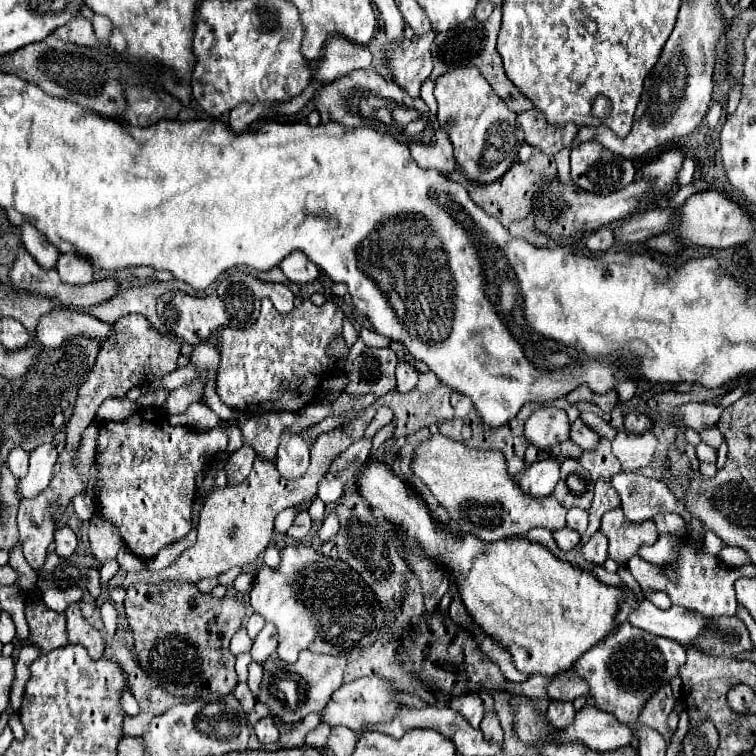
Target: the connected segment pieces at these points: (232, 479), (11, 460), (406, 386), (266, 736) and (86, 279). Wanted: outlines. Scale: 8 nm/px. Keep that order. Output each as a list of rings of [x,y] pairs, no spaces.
[[[241,446],[237,452],[233,452],[229,456],[229,460],[225,462],[225,472],[227,472],[227,484],[239,484],[243,482],[253,466],[255,460],[255,452],[249,446]]]
[[[13,448],[7,458],[7,466],[15,474],[15,478],[23,478],[27,474],[27,452],[23,448]]]
[[[399,362],[397,370],[395,370],[395,376],[397,376],[397,390],[399,392],[409,392],[409,390],[415,388],[419,372],[409,362]]]
[[[273,716],[261,718],[253,728],[255,728],[255,734],[261,744],[273,744],[279,738],[279,728],[277,728]]]
[[[61,254],[57,262],[57,272],[67,284],[89,284],[93,280],[91,262],[79,258],[79,254]]]

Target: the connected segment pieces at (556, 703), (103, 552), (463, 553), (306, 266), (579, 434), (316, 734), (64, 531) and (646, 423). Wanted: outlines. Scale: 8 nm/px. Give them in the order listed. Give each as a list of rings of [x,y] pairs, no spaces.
[[[551,700],[549,708],[547,708],[547,720],[563,730],[563,726],[569,726],[575,720],[577,710],[573,708],[573,702],[561,702],[561,700]]]
[[[95,514],[89,522],[89,530],[87,530],[87,536],[89,536],[89,546],[91,546],[91,552],[93,556],[99,560],[99,562],[107,562],[107,560],[113,560],[117,556],[117,552],[121,548],[125,548],[121,536],[117,534],[117,530],[107,522],[103,520],[99,514]]]
[[[381,462],[363,466],[357,488],[371,508],[383,512],[395,532],[417,538],[421,548],[455,576],[469,614],[487,634],[503,642],[519,672],[529,676],[567,672],[583,652],[615,630],[617,604],[625,600],[621,588],[601,584],[589,572],[555,558],[547,548],[525,538],[483,542],[473,534],[451,534],[431,518],[427,506],[409,492],[405,482]]]
[[[299,252],[287,254],[287,258],[279,262],[279,268],[289,278],[289,282],[295,282],[295,284],[313,282],[319,276],[319,268],[305,254],[299,254]]]
[[[577,418],[571,424],[571,440],[575,444],[579,444],[583,450],[591,450],[599,442],[599,436],[589,426],[585,426],[585,422],[581,418]]]
[[[319,724],[313,732],[306,735],[305,744],[313,748],[327,748],[327,734],[329,734],[329,726]]]
[[[61,526],[55,530],[55,552],[61,558],[69,558],[77,548],[77,536],[69,526]]]
[[[635,412],[627,414],[625,420],[623,420],[623,424],[625,424],[625,430],[631,432],[631,434],[643,434],[643,432],[649,432],[651,426],[653,426],[653,422],[651,422],[649,416],[645,416],[645,414],[635,414]]]

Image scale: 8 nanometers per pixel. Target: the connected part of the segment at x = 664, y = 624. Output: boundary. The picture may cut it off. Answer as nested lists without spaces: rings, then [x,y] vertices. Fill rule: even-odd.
[[[647,598],[639,600],[637,606],[629,612],[629,622],[647,630],[649,634],[671,638],[681,644],[695,640],[697,634],[701,634],[701,630],[707,626],[707,620],[697,612],[685,610],[681,606],[661,610]]]

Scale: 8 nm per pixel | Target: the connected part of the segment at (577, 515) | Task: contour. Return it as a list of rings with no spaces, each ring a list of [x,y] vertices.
[[[571,508],[567,512],[567,526],[573,528],[575,532],[583,534],[587,530],[587,512],[581,508]]]

